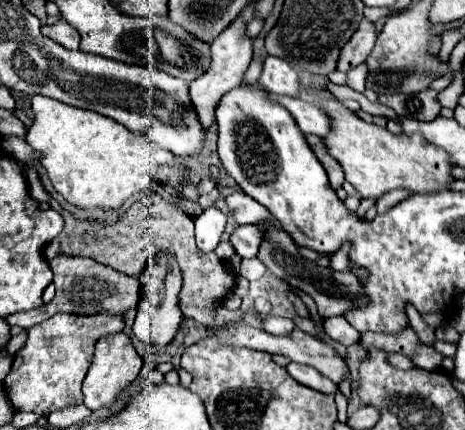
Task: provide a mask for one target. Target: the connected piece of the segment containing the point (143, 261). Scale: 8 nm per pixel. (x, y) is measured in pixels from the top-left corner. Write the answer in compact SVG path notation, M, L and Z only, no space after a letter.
M155 192L145 194L115 222L79 220L61 206L57 206L57 210L65 218L65 230L47 244L45 248L47 260L59 254L83 256L113 266L115 270L127 276L141 278L141 274L149 264L149 258L155 254L157 256L165 254L179 264L183 274L183 286L179 292L179 308L183 316L193 318L201 324L213 324L215 308L221 306L223 298L229 296L237 286L237 274L231 272L231 268L215 252L203 252L197 248L193 236L193 220Z

